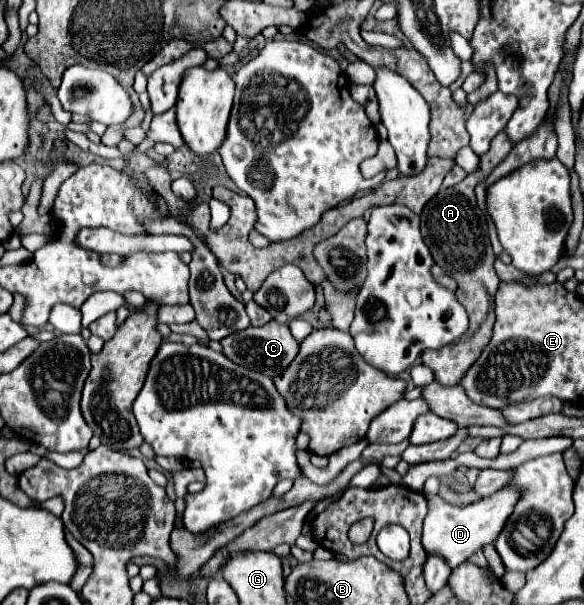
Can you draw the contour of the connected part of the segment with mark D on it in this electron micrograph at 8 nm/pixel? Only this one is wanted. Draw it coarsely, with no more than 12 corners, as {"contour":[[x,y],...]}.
{"contour":[[519,491],[449,505],[425,493],[423,549],[451,569],[497,539]]}

